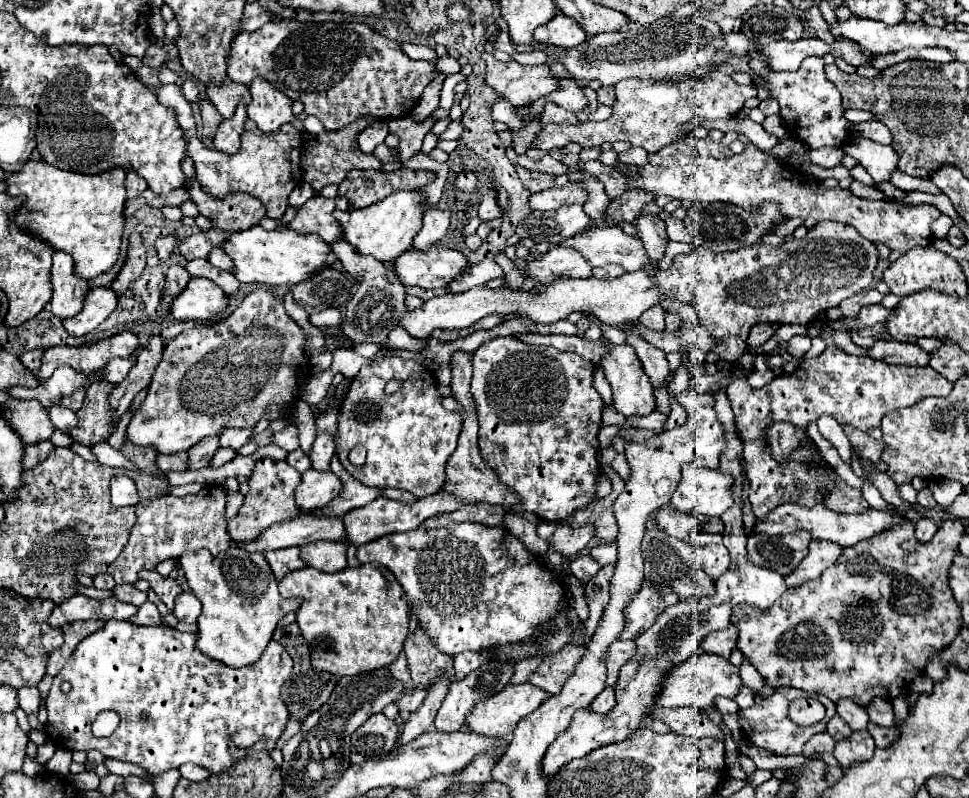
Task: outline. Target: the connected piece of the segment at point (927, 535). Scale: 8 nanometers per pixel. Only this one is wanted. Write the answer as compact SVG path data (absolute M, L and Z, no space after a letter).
M925 516L925 518L921 518L921 520L915 524L915 536L917 536L921 542L929 542L929 540L935 536L937 528L939 528L937 522Z

